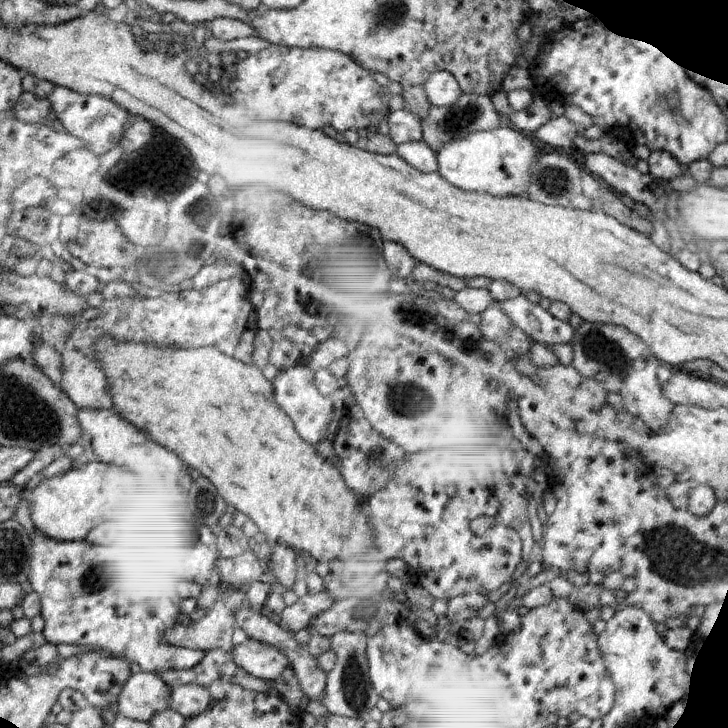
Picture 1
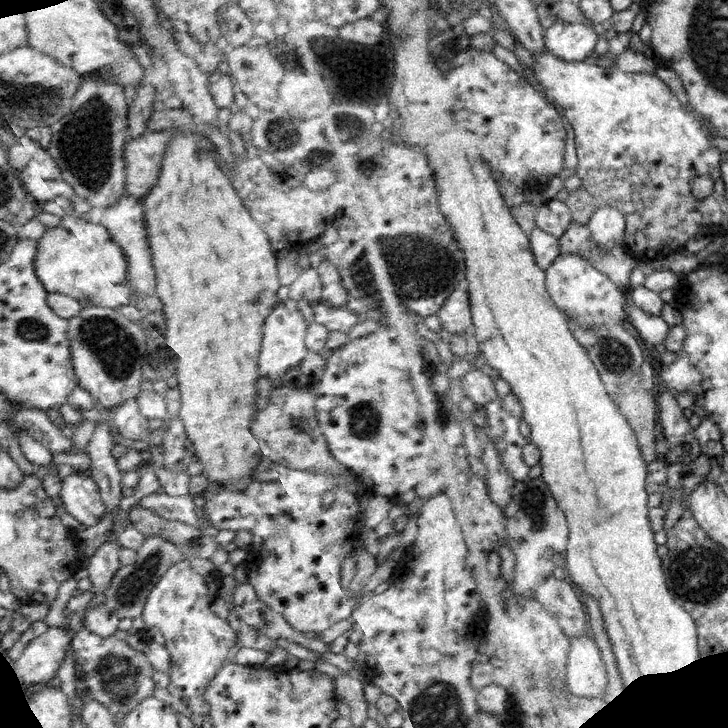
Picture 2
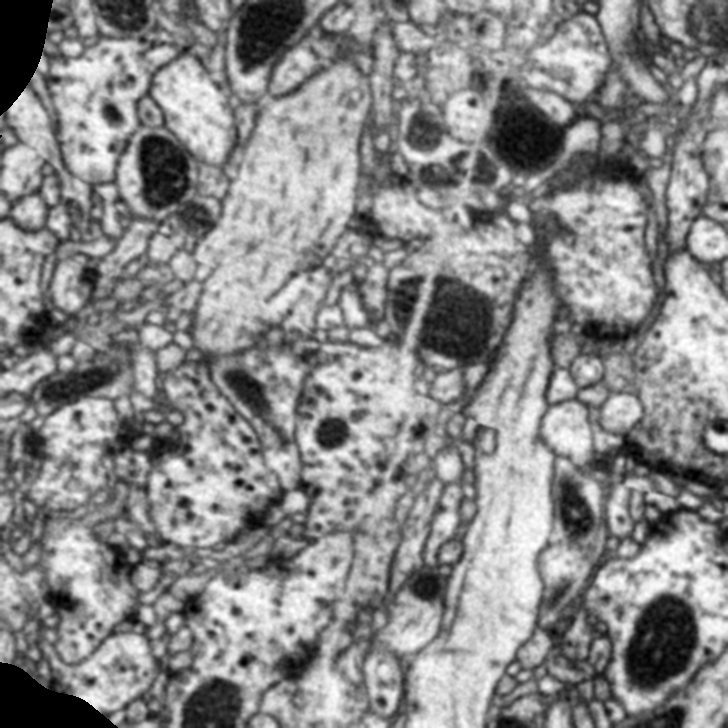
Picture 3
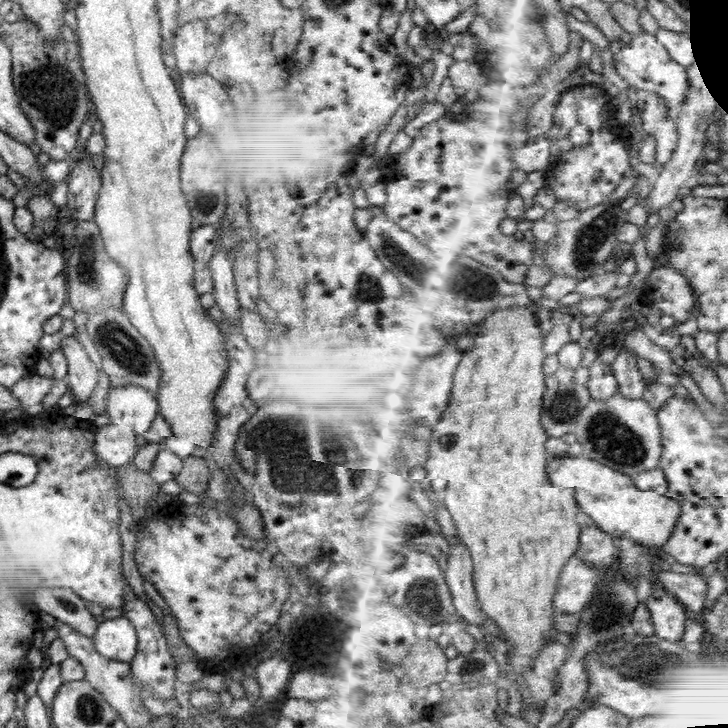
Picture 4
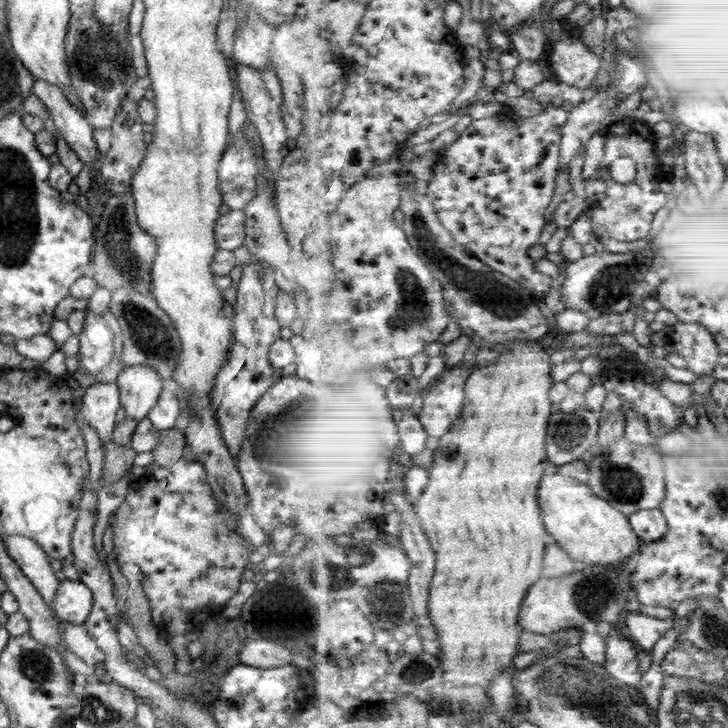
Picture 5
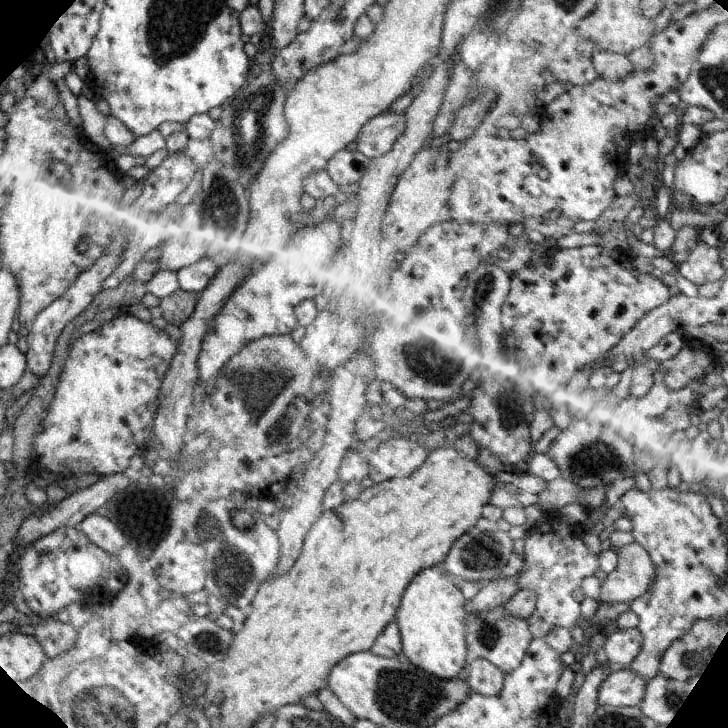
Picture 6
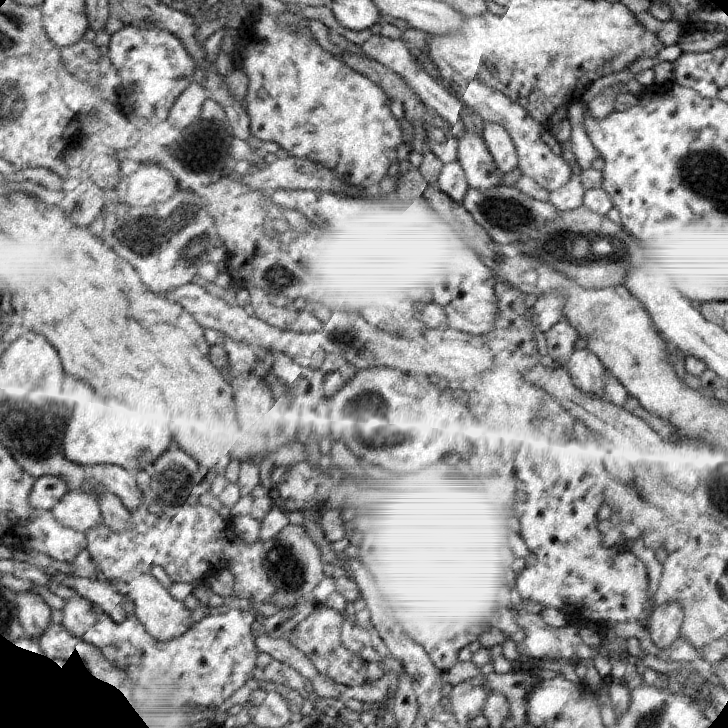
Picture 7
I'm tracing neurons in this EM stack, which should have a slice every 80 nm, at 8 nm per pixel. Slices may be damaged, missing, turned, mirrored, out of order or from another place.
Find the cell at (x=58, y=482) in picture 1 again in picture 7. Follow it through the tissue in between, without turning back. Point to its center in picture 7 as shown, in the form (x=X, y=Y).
(x=121, y=430)

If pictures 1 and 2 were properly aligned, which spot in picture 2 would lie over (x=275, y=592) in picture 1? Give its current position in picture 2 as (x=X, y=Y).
(x=145, y=468)

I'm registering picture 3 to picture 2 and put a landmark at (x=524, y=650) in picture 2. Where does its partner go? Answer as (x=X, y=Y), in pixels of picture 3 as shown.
(x=324, y=705)

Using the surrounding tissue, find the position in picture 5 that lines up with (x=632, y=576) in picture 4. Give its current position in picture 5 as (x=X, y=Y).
(x=589, y=606)

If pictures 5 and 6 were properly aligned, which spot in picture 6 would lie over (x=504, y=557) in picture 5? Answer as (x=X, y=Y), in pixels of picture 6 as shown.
(x=349, y=609)

